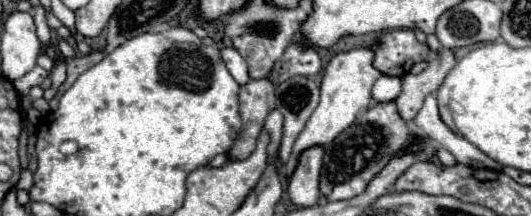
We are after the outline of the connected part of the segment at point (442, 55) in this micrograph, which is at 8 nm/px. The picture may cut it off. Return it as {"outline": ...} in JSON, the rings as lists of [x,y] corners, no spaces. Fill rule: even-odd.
{"outline":[[[438,49],[434,59],[428,63],[428,67],[418,75],[404,75],[402,77],[402,93],[396,99],[398,111],[406,121],[412,121],[414,115],[420,111],[424,97],[434,93],[438,85],[442,85],[446,73],[456,65],[456,57],[452,49]]]}

